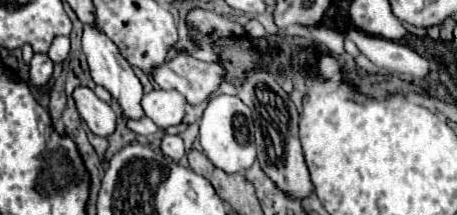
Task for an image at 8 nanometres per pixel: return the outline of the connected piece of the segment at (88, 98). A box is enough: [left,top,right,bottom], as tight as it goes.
[72,85,116,137]

